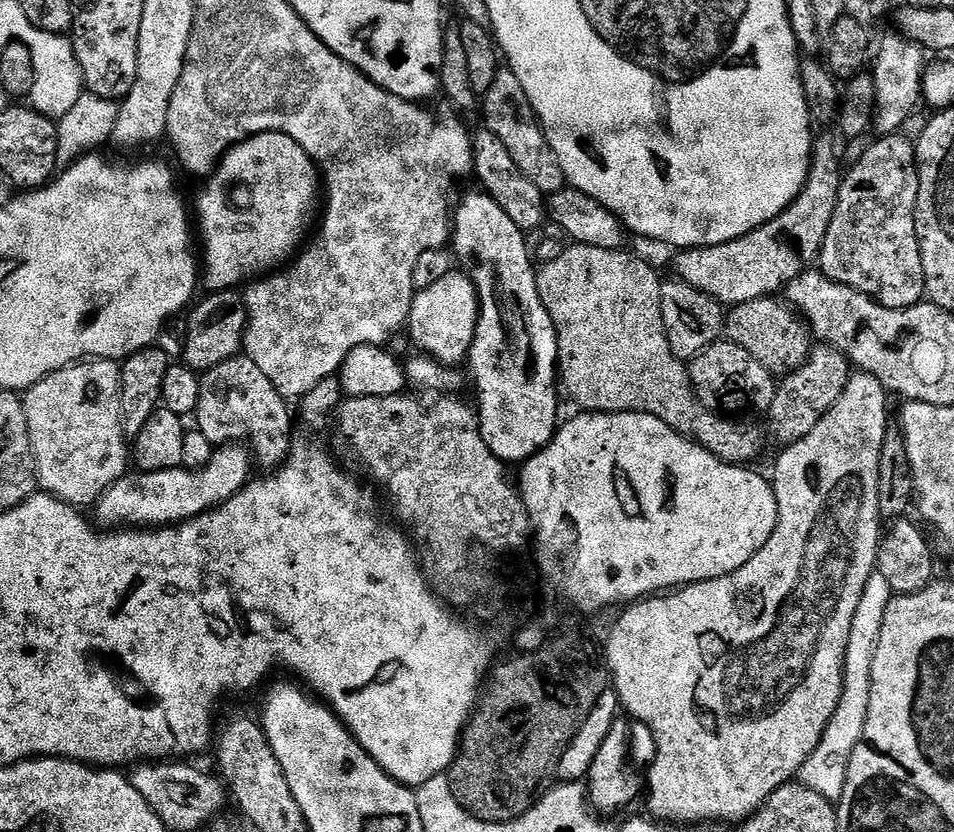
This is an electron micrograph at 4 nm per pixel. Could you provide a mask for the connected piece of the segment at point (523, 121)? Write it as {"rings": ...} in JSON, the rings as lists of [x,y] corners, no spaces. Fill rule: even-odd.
{"rings":[[[500,70],[496,73],[489,92],[482,97],[482,103],[483,127],[490,129],[506,145],[506,151],[510,153],[510,158],[514,158],[518,170],[522,170],[522,174],[526,174],[526,178],[530,178],[530,182],[534,182],[534,186],[538,186],[538,190],[543,192],[545,197],[565,188],[562,166],[546,138],[544,129],[537,121],[536,112],[526,90],[522,90],[522,82],[518,82],[518,78],[511,70]]]}

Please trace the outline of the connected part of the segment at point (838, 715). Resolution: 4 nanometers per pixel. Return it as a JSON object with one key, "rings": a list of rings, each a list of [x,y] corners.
{"rings":[[[865,650],[865,652],[848,651],[844,663],[842,698],[838,704],[838,710],[826,726],[814,754],[810,754],[810,758],[806,758],[806,762],[800,767],[799,783],[814,790],[814,794],[822,794],[822,798],[833,802],[839,802],[846,790],[850,758],[854,754],[854,746],[858,746],[858,742],[862,738],[862,730],[868,721],[870,670],[874,670],[874,654],[871,650]]]}

